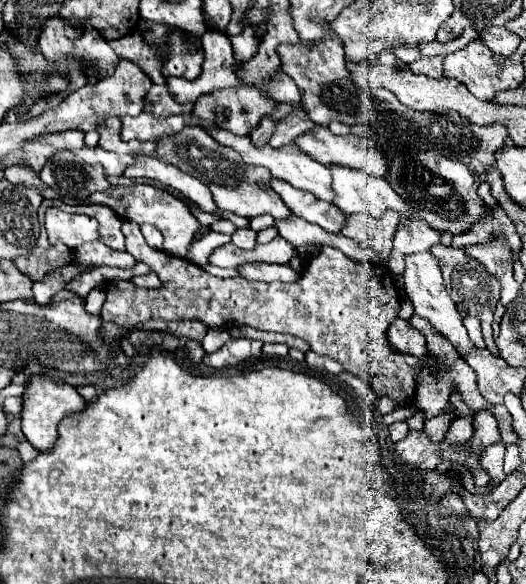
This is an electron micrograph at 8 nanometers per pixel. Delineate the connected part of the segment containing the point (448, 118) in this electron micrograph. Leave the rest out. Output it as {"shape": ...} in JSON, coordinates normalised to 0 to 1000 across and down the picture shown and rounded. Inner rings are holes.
{"shape":[[[643,63],[605,74],[567,74],[567,77],[532,77],[529,94],[536,101],[536,118],[551,128],[570,152],[578,152],[574,180],[589,204],[605,214],[624,214],[627,207],[646,207],[662,217],[669,214],[703,214],[719,231],[749,238],[753,245],[783,248],[798,259],[825,259],[840,269],[878,276],[897,286],[901,296],[920,296],[924,286],[939,283],[939,262],[951,255],[966,231],[954,214],[905,217],[882,207],[867,190],[852,193],[817,193],[787,190],[764,180],[749,159],[738,152],[692,152],[669,142],[665,122],[658,115],[654,84]],[[597,77],[597,84],[586,84]]]}

